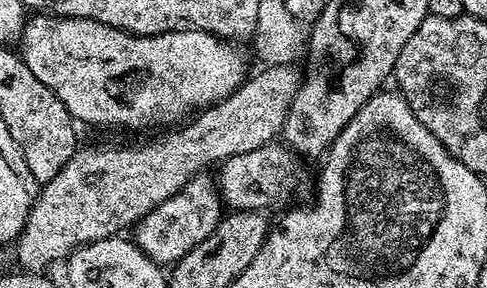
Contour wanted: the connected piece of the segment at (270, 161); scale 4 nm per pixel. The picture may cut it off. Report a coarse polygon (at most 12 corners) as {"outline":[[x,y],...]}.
{"outline":[[271,141],[231,155],[217,172],[236,211],[278,207],[302,175],[295,152]]}

